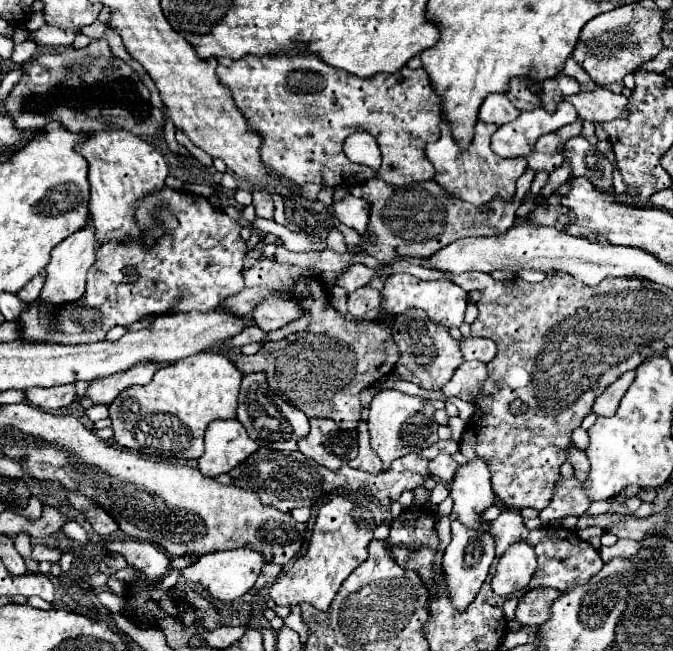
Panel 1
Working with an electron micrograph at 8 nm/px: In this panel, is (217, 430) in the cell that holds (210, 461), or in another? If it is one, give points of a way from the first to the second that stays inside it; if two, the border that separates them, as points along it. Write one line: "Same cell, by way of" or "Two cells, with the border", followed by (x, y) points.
Same cell, by way of (217, 446)

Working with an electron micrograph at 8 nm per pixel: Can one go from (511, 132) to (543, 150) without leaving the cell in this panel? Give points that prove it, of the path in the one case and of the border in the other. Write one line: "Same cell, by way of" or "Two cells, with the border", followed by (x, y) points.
Two cells, with the border (526, 158), (532, 153), (534, 145), (542, 135), (553, 133), (569, 124), (574, 124), (579, 118)

